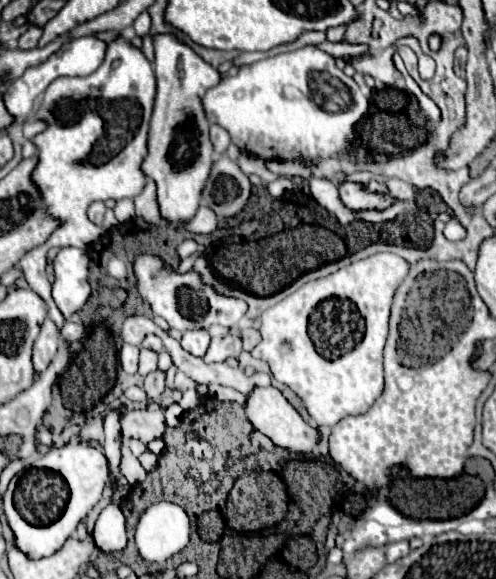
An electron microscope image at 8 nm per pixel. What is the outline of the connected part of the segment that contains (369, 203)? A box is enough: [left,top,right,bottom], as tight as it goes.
[338,182,396,210]

